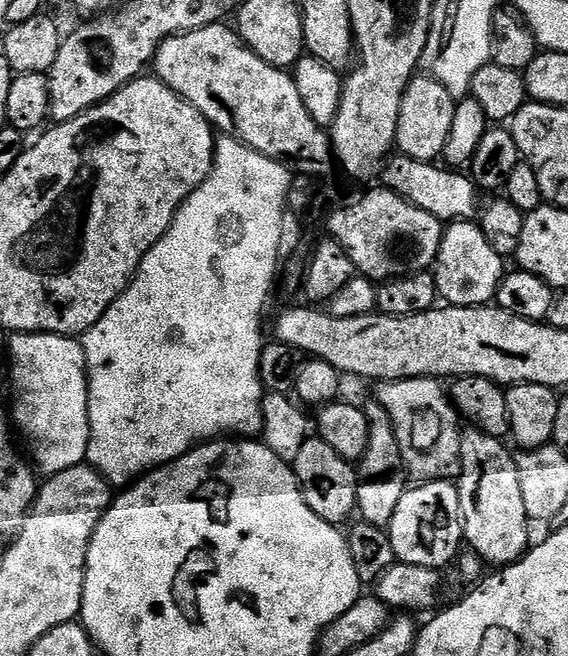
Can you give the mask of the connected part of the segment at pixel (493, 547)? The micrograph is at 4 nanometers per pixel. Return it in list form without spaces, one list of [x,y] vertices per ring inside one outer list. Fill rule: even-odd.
[[[468,426],[460,434],[460,475],[458,487],[460,501],[464,511],[464,539],[467,547],[475,552],[485,565],[500,564],[509,566],[524,559],[529,551],[528,527],[530,521],[526,510],[526,502],[522,500],[522,482],[518,480],[516,456],[508,453],[505,441],[489,432],[482,432],[475,426]]]

